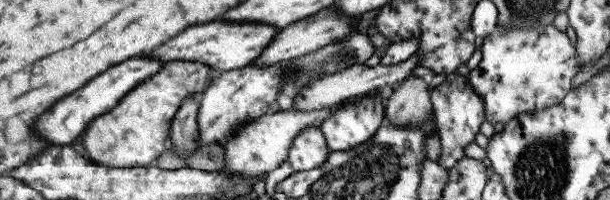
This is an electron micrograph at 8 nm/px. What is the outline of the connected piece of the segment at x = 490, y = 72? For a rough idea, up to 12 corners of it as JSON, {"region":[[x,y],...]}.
{"region":[[554,27],[496,29],[462,81],[489,123],[559,104],[580,70]]}

